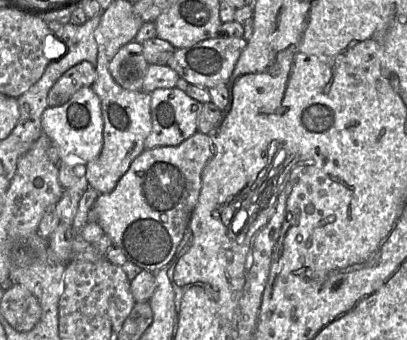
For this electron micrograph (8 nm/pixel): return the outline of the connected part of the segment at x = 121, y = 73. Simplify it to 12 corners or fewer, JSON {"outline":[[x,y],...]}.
{"outline":[[141,43],[122,46],[109,72],[123,88],[143,91],[148,69]]}

